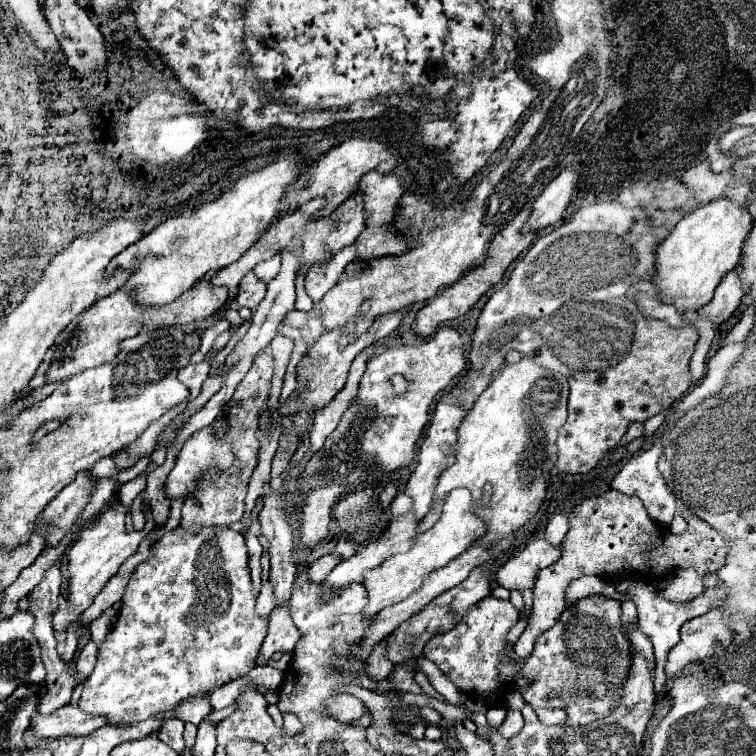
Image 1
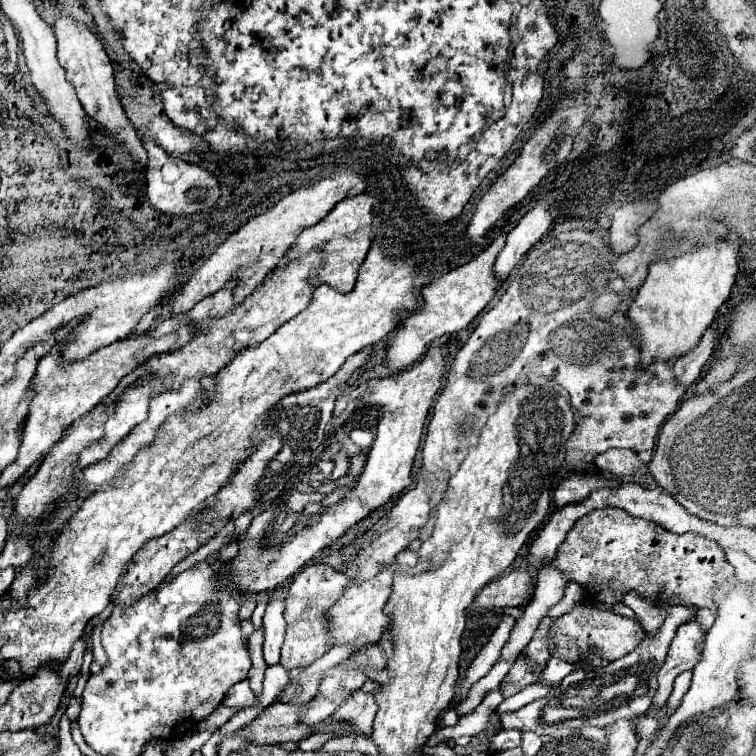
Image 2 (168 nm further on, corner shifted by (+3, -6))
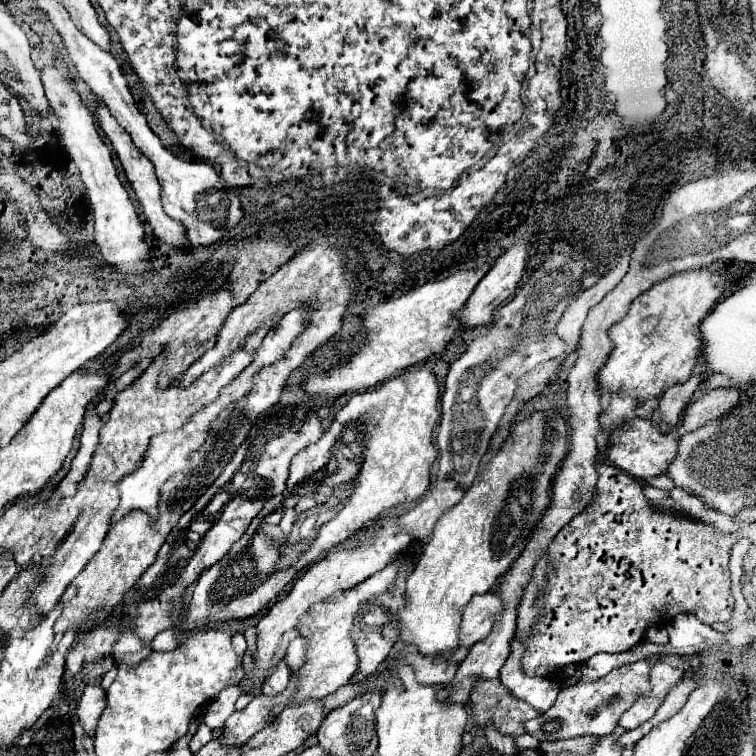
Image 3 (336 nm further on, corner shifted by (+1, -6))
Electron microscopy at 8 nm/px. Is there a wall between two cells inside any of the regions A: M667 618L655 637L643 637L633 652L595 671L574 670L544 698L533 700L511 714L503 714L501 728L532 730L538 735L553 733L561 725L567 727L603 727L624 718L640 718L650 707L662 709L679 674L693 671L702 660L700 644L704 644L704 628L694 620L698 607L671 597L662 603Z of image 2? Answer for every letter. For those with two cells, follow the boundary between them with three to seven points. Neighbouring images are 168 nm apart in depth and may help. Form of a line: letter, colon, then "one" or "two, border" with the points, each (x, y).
A: two, border (693, 620), (683, 623), (673, 635), (656, 675), (656, 691), (651, 706)

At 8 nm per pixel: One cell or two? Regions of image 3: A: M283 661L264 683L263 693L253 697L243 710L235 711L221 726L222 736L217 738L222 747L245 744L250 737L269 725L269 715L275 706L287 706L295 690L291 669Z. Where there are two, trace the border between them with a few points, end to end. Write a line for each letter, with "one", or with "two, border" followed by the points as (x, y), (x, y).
A: two, border (291, 677), (288, 680), (287, 686), (275, 695), (269, 696), (263, 692)

